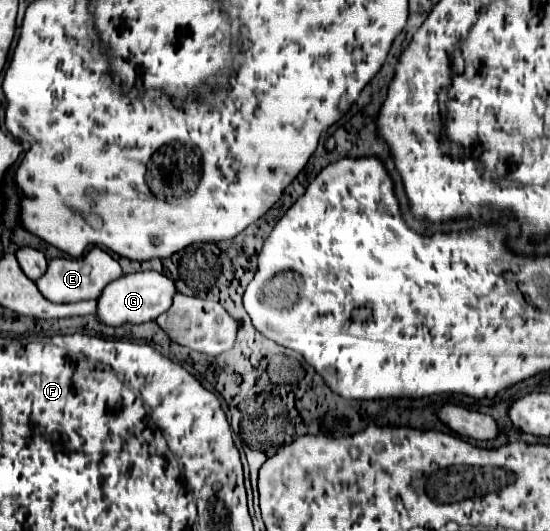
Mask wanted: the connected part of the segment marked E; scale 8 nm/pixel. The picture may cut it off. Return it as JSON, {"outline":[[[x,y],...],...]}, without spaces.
{"outline":[[[93,247],[79,259],[51,259],[47,273],[41,279],[37,279],[37,287],[53,303],[75,303],[83,299],[99,299],[103,287],[107,287],[121,275],[123,271],[117,259],[113,259],[107,251]]]}

